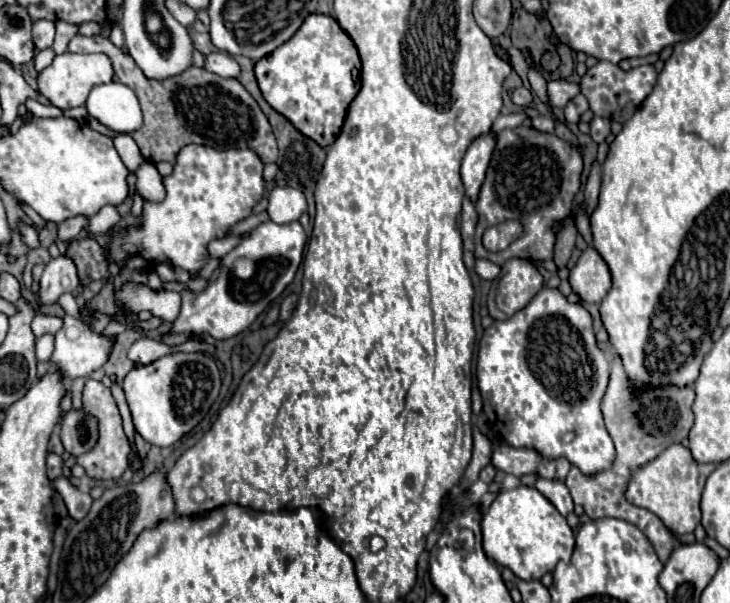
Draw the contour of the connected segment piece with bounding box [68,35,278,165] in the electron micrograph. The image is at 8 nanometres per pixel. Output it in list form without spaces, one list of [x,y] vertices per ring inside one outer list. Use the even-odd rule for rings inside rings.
[[[76,35],[70,41],[68,51],[108,55],[108,59],[112,61],[116,79],[128,85],[136,93],[144,113],[144,123],[138,135],[132,133],[132,139],[138,143],[146,161],[150,163],[166,161],[174,165],[178,153],[186,145],[206,145],[218,151],[226,151],[232,147],[252,149],[262,163],[276,163],[278,147],[276,147],[276,137],[270,129],[270,123],[266,115],[260,111],[254,97],[244,89],[244,85],[238,79],[234,77],[226,79],[206,69],[200,69],[196,65],[190,65],[186,71],[162,81],[148,79],[140,71],[140,67],[134,63],[126,47],[120,49],[110,39],[104,39],[100,35],[96,37]]]

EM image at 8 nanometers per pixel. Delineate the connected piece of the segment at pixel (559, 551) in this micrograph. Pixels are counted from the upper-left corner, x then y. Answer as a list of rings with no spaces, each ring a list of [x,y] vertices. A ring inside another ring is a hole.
[[[520,485],[514,491],[500,491],[498,497],[492,501],[488,511],[482,517],[482,545],[488,559],[498,563],[500,567],[510,569],[518,579],[524,581],[538,581],[542,575],[552,573],[558,561],[568,561],[574,551],[574,533],[566,519],[536,491],[534,487]]]

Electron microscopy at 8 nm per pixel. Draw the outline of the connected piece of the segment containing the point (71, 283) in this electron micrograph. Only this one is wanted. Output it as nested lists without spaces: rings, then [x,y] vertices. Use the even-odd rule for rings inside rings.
[[[60,255],[56,259],[50,259],[46,263],[46,269],[44,269],[42,279],[40,279],[40,297],[38,297],[38,301],[44,303],[44,305],[56,303],[56,299],[62,293],[74,293],[79,283],[76,263],[70,257]]]

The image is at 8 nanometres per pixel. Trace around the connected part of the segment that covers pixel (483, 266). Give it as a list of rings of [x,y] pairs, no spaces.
[[[478,259],[478,263],[476,263],[476,273],[486,281],[494,281],[500,275],[500,271],[502,271],[500,265],[496,265],[488,259]]]

